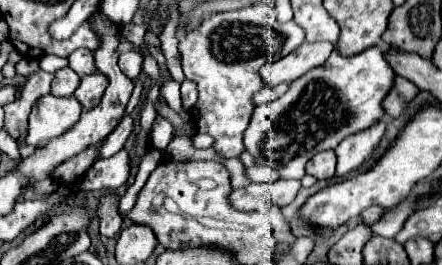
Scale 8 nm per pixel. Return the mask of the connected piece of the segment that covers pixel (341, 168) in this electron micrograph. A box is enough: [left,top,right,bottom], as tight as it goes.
[337,120,385,174]

